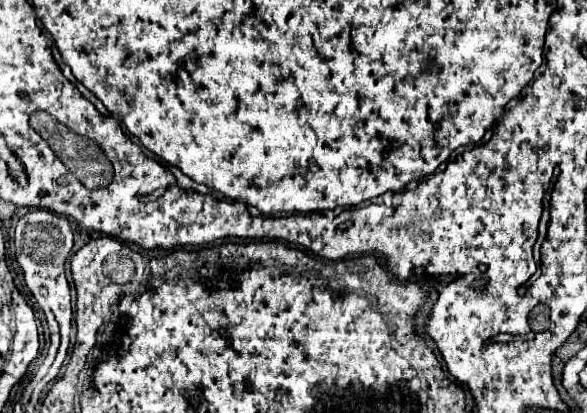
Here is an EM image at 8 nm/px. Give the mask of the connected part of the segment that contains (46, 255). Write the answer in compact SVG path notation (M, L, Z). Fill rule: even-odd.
M34 210L34 212L28 212L26 216L22 216L16 224L16 261L24 278L24 281L20 281L21 284L16 283L16 287L23 294L26 302L38 302L42 307L51 334L58 333L60 326L60 338L62 338L56 360L54 360L50 372L40 380L36 390L44 390L44 386L56 378L56 374L60 372L60 366L66 358L66 352L68 352L72 306L70 306L70 284L66 280L64 264L66 264L66 258L68 258L73 245L74 234L69 218L58 216L54 212Z

